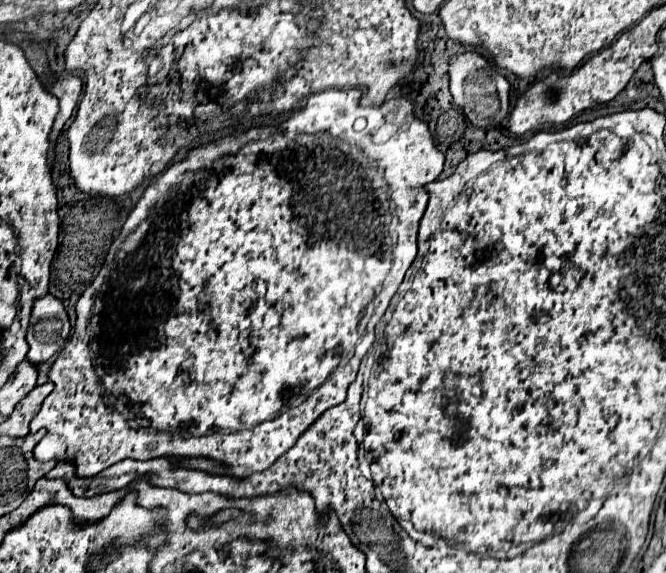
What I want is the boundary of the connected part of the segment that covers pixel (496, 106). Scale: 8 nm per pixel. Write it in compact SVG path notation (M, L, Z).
M463 53L449 59L449 77L451 77L451 95L455 103L463 109L465 117L481 129L493 127L509 117L509 83L503 75L493 71L489 61L479 53Z

